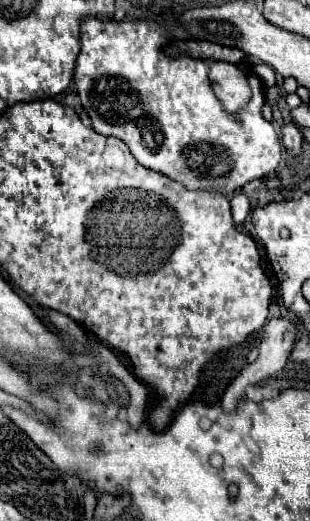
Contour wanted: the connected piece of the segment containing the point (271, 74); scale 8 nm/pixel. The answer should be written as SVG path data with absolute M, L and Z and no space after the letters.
M259 64L254 67L254 73L261 79L266 87L276 83L275 71L266 64Z

